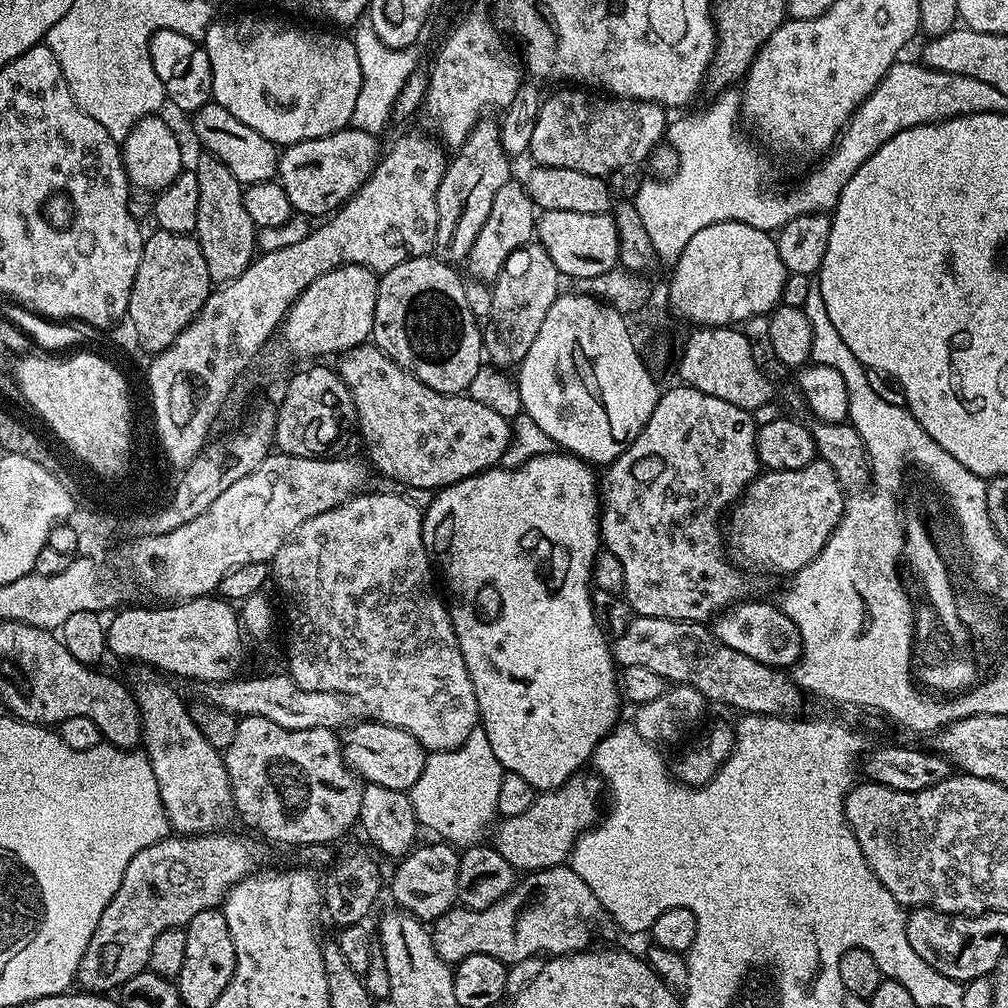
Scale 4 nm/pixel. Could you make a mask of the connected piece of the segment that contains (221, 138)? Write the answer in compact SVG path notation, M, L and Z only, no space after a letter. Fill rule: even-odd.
M209 102L194 113L191 120L192 132L200 139L200 144L204 147L203 151L207 155L216 156L226 166L230 166L230 174L238 178L241 186L261 184L277 175L277 145L262 138L258 130L250 130L246 122L238 122L238 118L234 118L234 114L230 114L230 110L226 110L221 104Z

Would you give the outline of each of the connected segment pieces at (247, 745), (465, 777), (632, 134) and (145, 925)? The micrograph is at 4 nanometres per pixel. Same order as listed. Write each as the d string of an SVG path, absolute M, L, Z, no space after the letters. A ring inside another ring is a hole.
M246 716L237 719L234 742L223 749L222 755L232 787L235 815L239 819L241 816L250 827L257 828L265 841L277 840L280 844L295 846L332 844L352 827L357 827L364 784L345 762L341 737L333 729L286 730L278 726L278 722L270 722L270 718Z
M476 727L470 734L470 738L466 738L466 742L461 748L455 748L454 750L446 750L445 752L428 752L424 757L424 765L422 766L422 774L418 774L418 782L414 782L414 786L410 790L412 798L412 805L414 806L414 814L416 815L416 823L421 829L429 828L432 832L437 832L441 841L447 842L457 849L463 850L465 848L471 848L474 844L481 843L482 837L480 836L484 832L484 827L488 824L488 808L490 812L490 801L494 796L494 778L499 778L505 773L504 767L498 762L498 758L494 758L494 750L490 750L490 738L486 738L483 727Z
M560 92L553 100L545 99L540 105L540 117L534 126L534 138L528 152L536 159L541 168L569 168L582 170L582 174L611 177L611 172L619 168L628 168L631 164L640 164L656 148L656 143L663 141L670 123L665 109L654 102L645 100L626 100L623 98L600 98L592 108L584 108L584 96L580 92Z
M221 830L191 838L169 834L154 842L154 846L138 850L138 854L130 858L130 866L126 866L126 874L122 874L122 882L114 898L110 898L106 910L102 910L102 918L76 972L81 989L101 994L111 993L111 988L123 989L124 983L147 969L150 950L162 930L184 928L194 918L194 914L202 914L202 910L211 908L219 909L230 889L263 865L260 863L264 860L265 845L259 839L247 840L244 836L231 836L230 833Z

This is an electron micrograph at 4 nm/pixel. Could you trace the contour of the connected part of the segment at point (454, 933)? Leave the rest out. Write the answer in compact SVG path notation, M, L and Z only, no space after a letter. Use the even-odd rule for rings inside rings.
M571 866L541 868L538 872L527 873L523 880L486 910L453 906L434 921L430 928L432 945L449 966L459 964L462 958L470 958L470 954L490 954L490 958L498 958L507 965L522 962L522 958L531 956L567 956L569 952L589 951L601 942L608 942L612 935L617 935L618 929L611 914L604 909L602 902L598 902L598 898L594 898L594 890L590 890L590 886L586 886L586 882L574 874Z

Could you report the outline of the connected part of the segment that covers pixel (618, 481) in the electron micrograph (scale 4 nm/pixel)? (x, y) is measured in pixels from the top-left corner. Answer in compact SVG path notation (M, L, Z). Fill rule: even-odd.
M679 386L661 391L660 400L654 406L654 414L650 414L650 422L634 438L634 442L620 457L607 465L608 477L602 480L602 511L600 513L600 538L603 547L622 562L624 571L623 599L627 600L636 616L650 618L666 618L667 620L690 620L693 622L708 622L719 616L725 609L737 602L743 601L745 573L739 567L731 568L726 555L726 540L722 535L722 517L732 505L743 496L749 484L756 479L762 465L756 453L757 421L752 421L753 413L746 408L739 408L730 402L722 402L722 398L714 398L714 394L702 394L702 390L694 390L687 386Z

